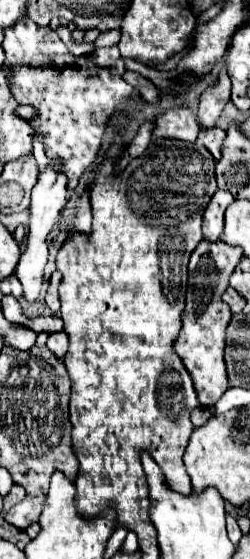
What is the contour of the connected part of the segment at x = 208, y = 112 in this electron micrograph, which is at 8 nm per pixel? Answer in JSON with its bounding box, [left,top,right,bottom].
[198,69,230,129]

